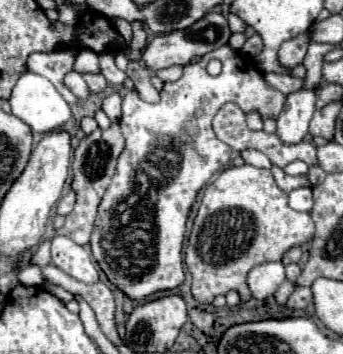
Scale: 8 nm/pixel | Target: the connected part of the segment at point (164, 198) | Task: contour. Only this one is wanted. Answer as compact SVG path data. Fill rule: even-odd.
M224 44L214 52L208 52L200 62L186 64L182 78L178 78L176 82L166 82L160 92L158 104L146 104L136 90L130 90L122 100L120 128L126 138L126 146L118 158L116 174L98 206L96 226L90 236L90 248L108 280L132 300L142 300L158 290L174 290L178 284L184 282L182 244L186 232L186 218L192 204L196 202L196 194L200 192L200 188L225 168L232 154L232 148L220 142L212 132L212 118L226 102L234 102L248 112L260 112L258 104L266 104L264 114L276 120L276 116L282 112L286 96L268 86L264 74L254 66L250 58ZM212 58L218 58L224 64L222 72L214 78L206 72L206 64Z

